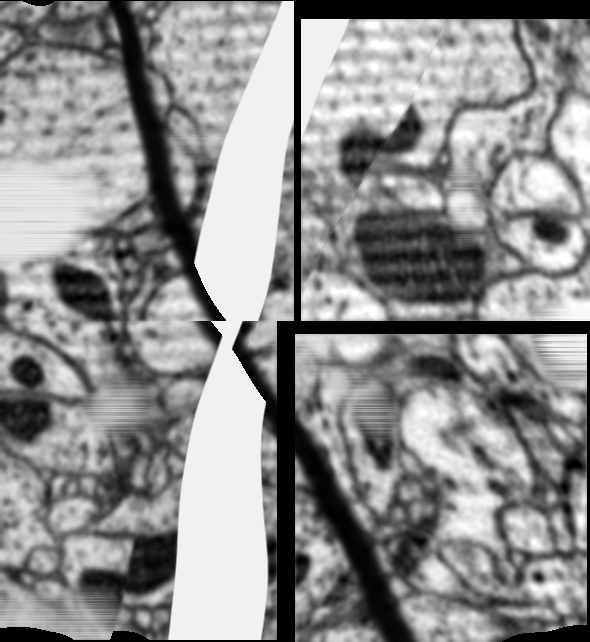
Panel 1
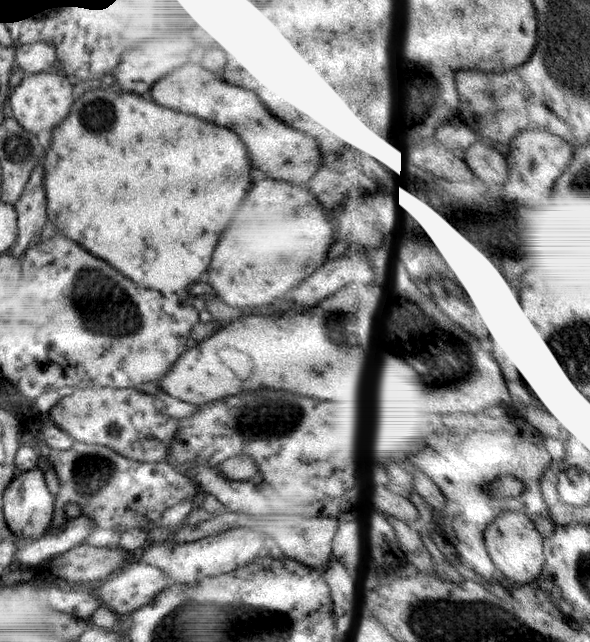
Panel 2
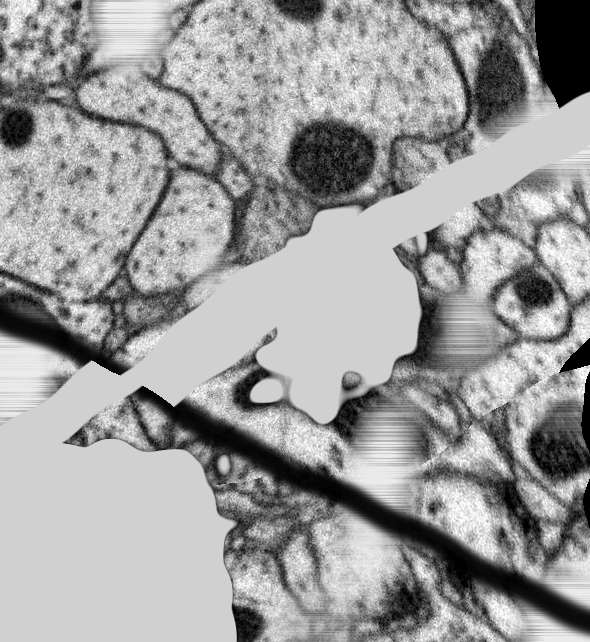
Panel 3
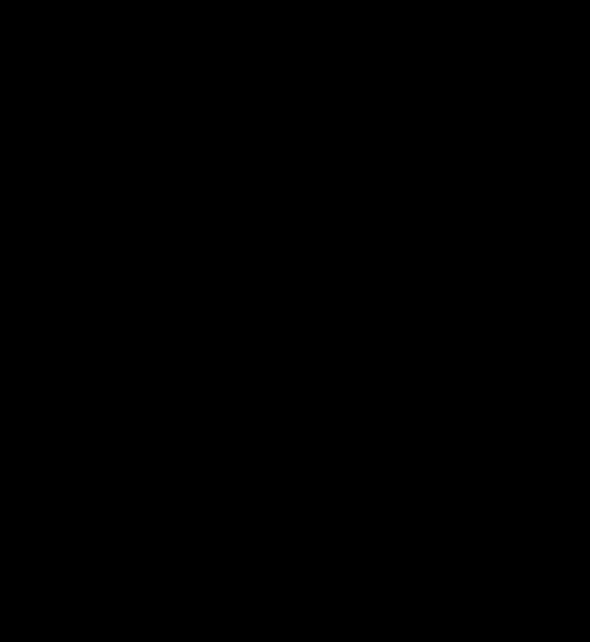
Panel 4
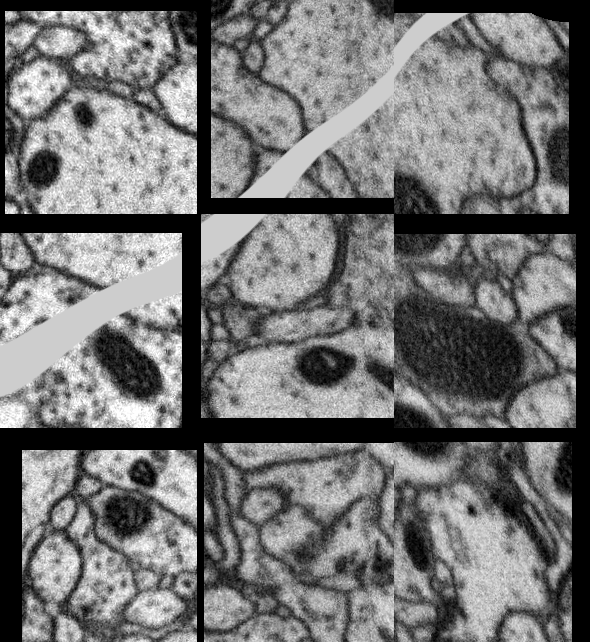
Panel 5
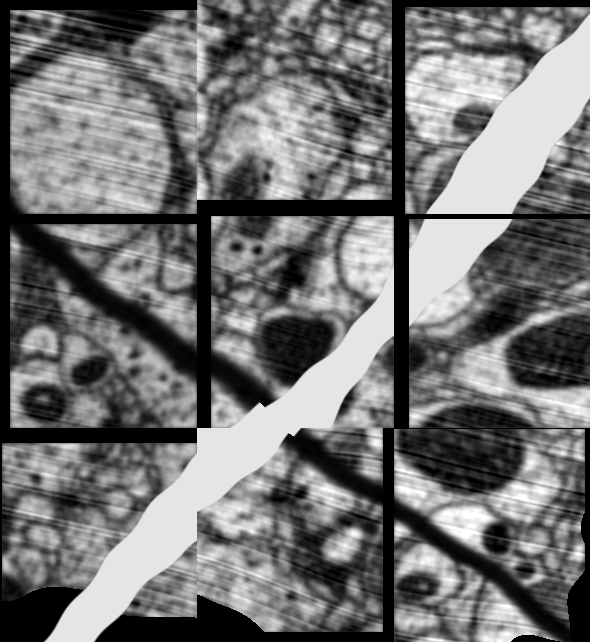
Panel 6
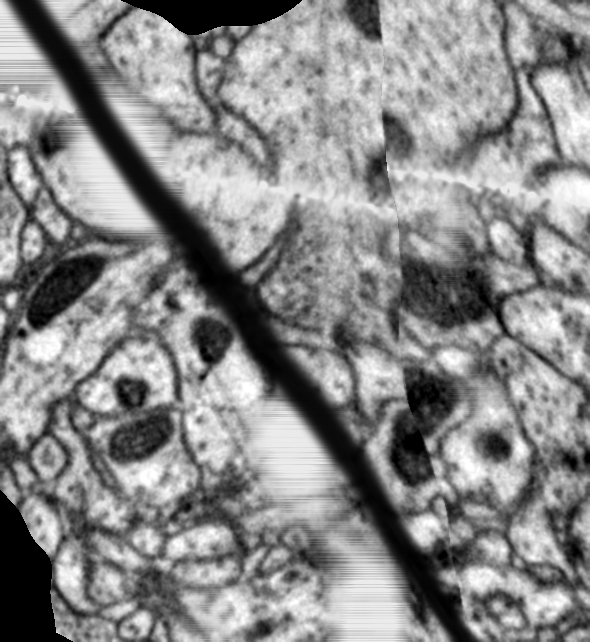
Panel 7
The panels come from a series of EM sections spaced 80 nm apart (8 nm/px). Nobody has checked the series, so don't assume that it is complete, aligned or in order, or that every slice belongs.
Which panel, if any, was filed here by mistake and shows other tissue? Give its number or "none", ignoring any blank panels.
6

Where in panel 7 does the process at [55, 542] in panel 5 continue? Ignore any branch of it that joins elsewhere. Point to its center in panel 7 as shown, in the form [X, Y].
[37, 527]

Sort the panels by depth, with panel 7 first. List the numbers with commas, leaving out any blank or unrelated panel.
7, 1, 5, 3, 2

